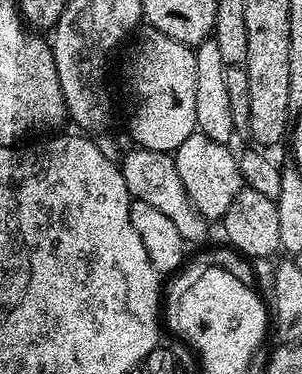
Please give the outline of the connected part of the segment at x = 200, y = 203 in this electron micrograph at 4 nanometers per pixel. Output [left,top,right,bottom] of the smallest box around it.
[174,133,242,220]

